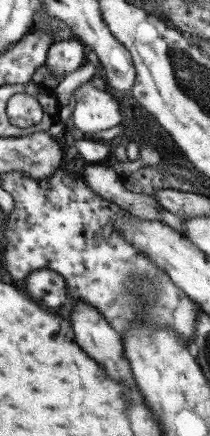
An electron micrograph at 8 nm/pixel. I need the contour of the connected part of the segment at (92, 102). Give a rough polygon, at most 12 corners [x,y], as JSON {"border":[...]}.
{"border":[[91,80],[72,121],[86,138],[120,125],[120,100]]}

